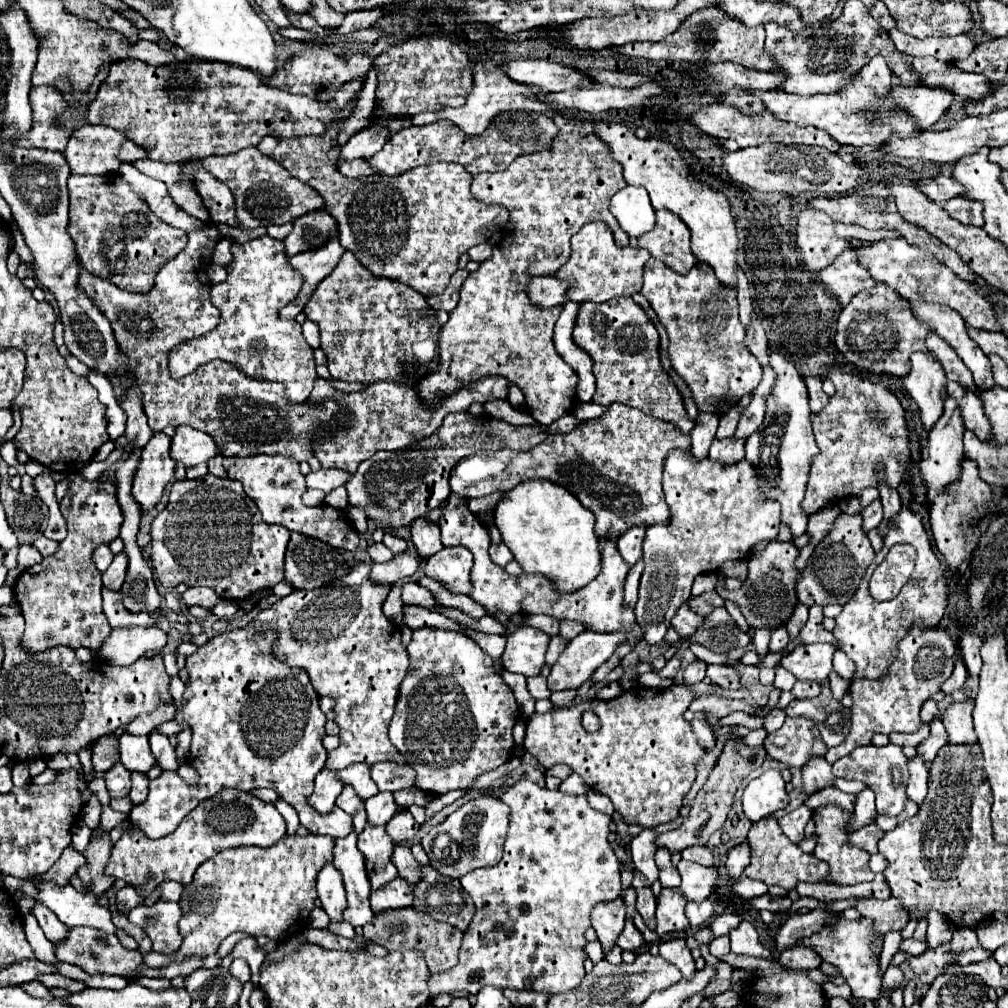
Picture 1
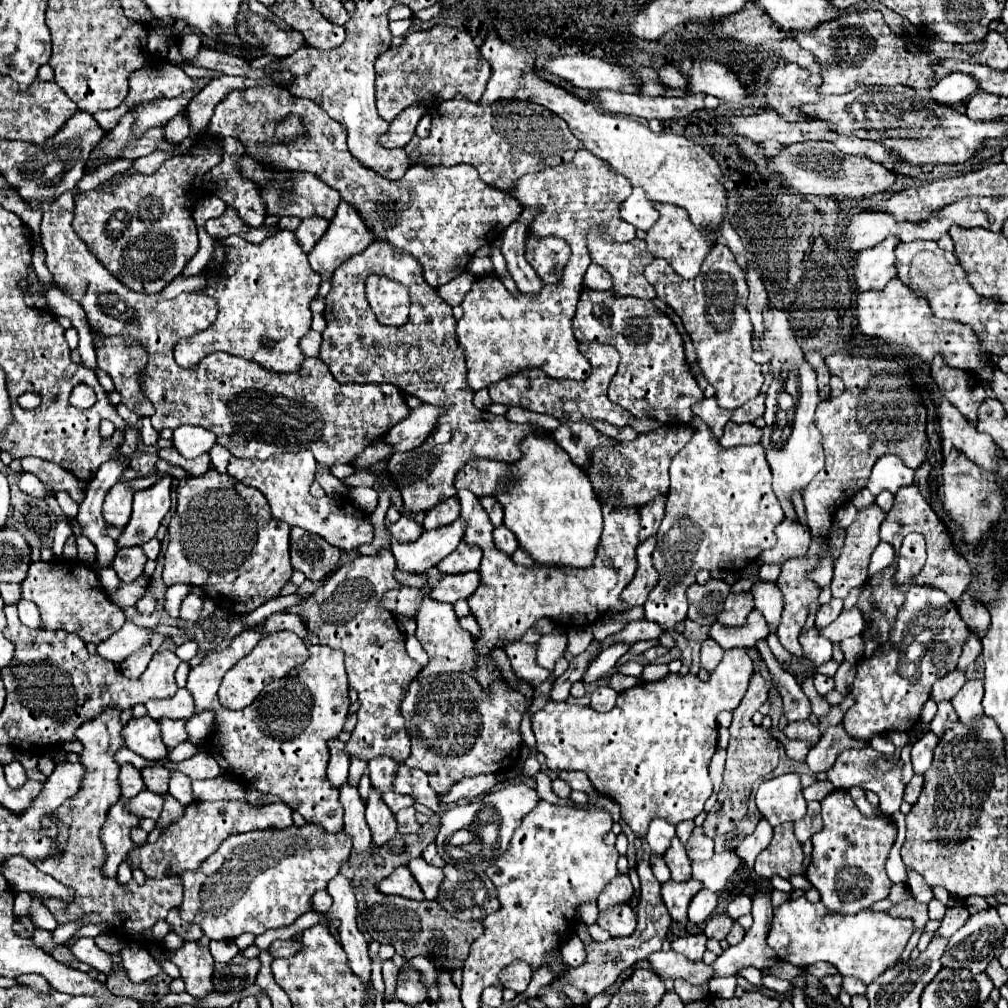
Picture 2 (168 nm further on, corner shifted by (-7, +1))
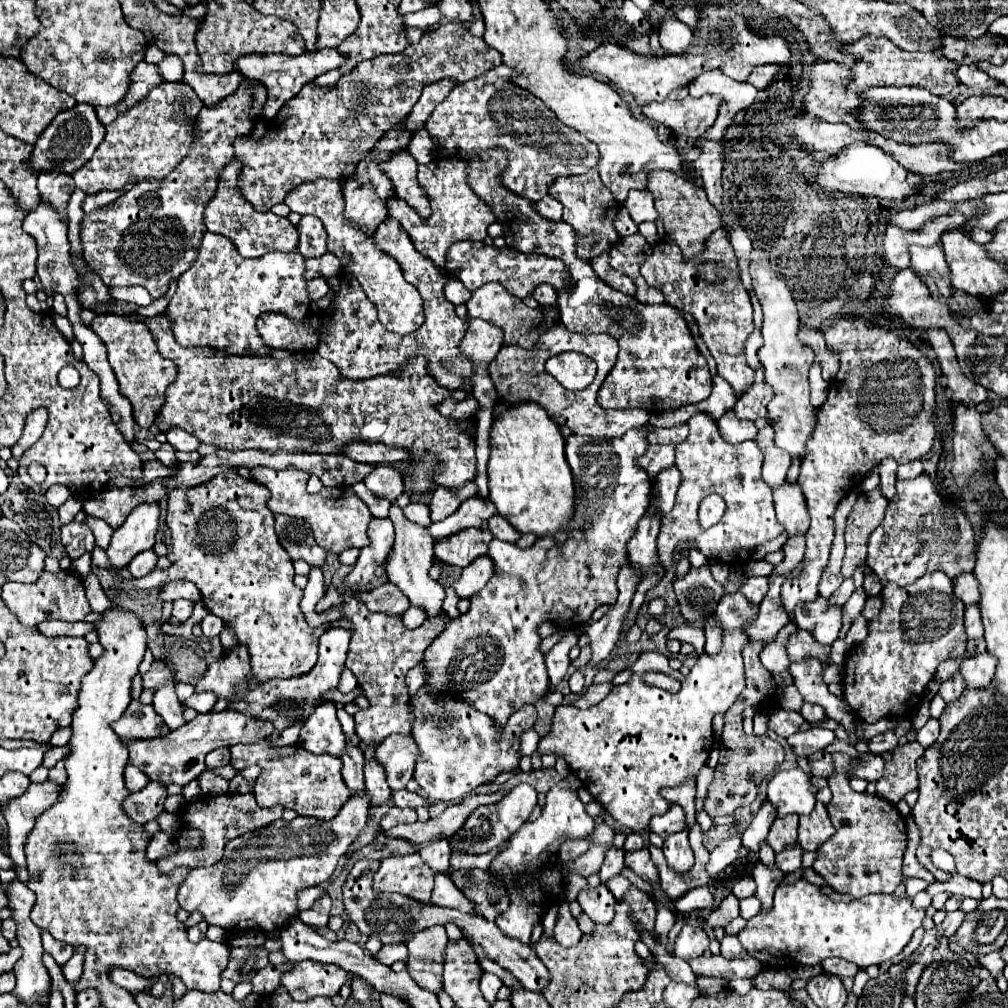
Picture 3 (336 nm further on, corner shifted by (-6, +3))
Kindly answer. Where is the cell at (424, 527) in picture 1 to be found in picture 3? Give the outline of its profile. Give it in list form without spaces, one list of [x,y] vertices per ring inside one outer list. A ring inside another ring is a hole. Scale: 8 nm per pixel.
[[[474,481],[468,485],[462,485],[460,489],[444,489],[442,485],[434,491],[432,501],[430,501],[430,511],[432,511],[432,521],[442,521],[448,515],[452,515],[466,499],[478,493],[478,487]]]

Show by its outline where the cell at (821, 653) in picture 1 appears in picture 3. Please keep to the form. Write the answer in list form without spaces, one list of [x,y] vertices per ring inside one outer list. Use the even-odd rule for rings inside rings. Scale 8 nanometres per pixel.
[[[822,595],[808,605],[796,605],[794,621],[799,629],[812,633],[822,645],[832,645],[838,637],[842,621],[840,621],[840,607],[834,607]]]

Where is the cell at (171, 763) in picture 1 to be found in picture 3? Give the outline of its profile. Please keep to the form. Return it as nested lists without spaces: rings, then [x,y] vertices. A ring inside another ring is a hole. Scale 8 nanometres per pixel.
[[[174,681],[168,685],[160,685],[160,689],[154,691],[154,703],[152,703],[156,713],[166,721],[166,725],[170,729],[178,729],[186,723],[182,717],[182,707],[180,707],[180,701],[176,697],[174,685],[176,685]]]

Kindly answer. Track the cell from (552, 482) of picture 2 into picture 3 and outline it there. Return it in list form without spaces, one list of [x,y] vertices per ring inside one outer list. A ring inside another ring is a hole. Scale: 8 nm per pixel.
[[[520,401],[508,407],[504,413],[494,415],[490,427],[490,461],[488,461],[488,479],[490,479],[490,499],[498,507],[498,513],[508,519],[520,533],[534,533],[536,537],[552,535],[558,543],[564,543],[566,533],[560,525],[568,523],[574,515],[574,481],[572,471],[564,455],[564,437],[556,421],[532,401]]]

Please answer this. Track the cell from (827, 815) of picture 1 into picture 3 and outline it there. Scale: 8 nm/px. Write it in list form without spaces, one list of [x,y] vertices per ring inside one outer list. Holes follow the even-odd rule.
[[[834,753],[834,773],[828,777],[830,791],[832,791],[832,801],[826,805],[828,815],[832,819],[832,825],[836,825],[836,835],[830,837],[824,845],[818,849],[818,857],[814,863],[814,871],[826,879],[826,883],[838,891],[838,893],[848,893],[852,899],[860,899],[872,893],[894,893],[894,889],[902,881],[902,857],[908,845],[906,837],[906,823],[900,811],[896,809],[894,803],[878,797],[878,795],[868,795],[856,793],[848,781],[852,773],[852,757],[844,753]]]

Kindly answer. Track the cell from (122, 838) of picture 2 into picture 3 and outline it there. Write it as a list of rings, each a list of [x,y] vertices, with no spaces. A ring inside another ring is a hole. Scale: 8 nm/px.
[[[150,781],[142,791],[136,791],[126,797],[124,811],[128,813],[128,817],[132,817],[132,821],[148,823],[164,811],[166,797],[168,797],[166,785]]]

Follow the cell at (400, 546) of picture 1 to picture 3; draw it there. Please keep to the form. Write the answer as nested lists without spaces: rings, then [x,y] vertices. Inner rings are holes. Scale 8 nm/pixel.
[[[410,503],[410,505],[406,505],[404,507],[404,515],[410,519],[410,521],[414,521],[414,523],[418,523],[418,525],[424,525],[424,527],[428,527],[432,521],[430,521],[430,509],[428,509],[428,505],[426,503]]]

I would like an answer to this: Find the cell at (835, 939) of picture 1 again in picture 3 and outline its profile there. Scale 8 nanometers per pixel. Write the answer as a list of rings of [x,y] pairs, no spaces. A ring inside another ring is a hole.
[[[798,879],[796,883],[780,883],[774,895],[774,905],[770,911],[760,911],[756,917],[748,919],[748,925],[736,935],[748,955],[756,957],[766,967],[784,967],[788,963],[800,965],[816,965],[826,957],[840,957],[858,967],[868,967],[876,963],[884,963],[896,957],[912,933],[922,925],[924,909],[916,909],[910,897],[894,897],[894,895],[872,895],[872,899],[864,897],[860,901],[832,901],[818,885],[808,883],[806,879]]]

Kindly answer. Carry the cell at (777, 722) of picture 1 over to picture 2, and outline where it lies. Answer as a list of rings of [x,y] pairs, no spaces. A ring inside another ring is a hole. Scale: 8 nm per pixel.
[[[757,643],[757,645],[759,645],[761,657],[765,659],[765,663],[769,667],[771,681],[775,683],[775,687],[783,699],[783,715],[787,717],[787,721],[807,719],[811,715],[811,703],[809,703],[807,695],[801,691],[801,685],[797,683],[797,679],[779,667],[779,663],[775,661],[767,643]]]

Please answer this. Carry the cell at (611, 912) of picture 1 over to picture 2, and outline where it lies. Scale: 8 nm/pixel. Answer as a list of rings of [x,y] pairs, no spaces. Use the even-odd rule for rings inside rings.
[[[619,873],[619,875],[605,887],[605,891],[599,895],[599,899],[597,899],[599,911],[605,913],[605,911],[609,911],[609,909],[613,909],[613,907],[617,907],[617,905],[621,905],[621,903],[629,903],[633,891],[635,891],[635,889],[633,889],[633,885],[631,885],[631,881],[629,881],[629,875],[621,875],[621,873]]]

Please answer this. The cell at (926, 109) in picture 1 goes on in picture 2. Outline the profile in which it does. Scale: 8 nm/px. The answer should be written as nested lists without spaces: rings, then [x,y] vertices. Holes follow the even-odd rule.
[[[949,73],[929,89],[929,97],[947,107],[961,103],[973,97],[975,93],[977,93],[977,83],[971,75],[965,73]]]

